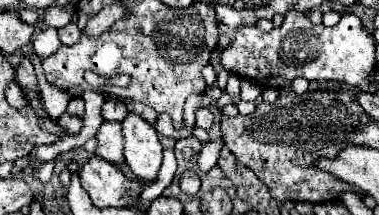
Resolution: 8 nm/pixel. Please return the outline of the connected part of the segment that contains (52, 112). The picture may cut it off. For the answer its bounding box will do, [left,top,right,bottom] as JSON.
[32,55,70,120]

